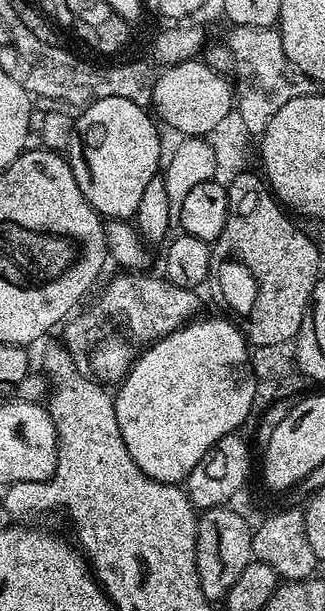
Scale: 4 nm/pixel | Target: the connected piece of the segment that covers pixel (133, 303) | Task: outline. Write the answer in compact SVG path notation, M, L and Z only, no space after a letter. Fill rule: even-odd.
M123 270L118 274L120 276L113 277L104 286L103 293L96 298L95 304L89 305L90 303L88 303L82 311L72 315L66 321L65 327L62 329L62 332L64 331L62 343L72 353L80 354L79 352L83 351L86 353L94 348L100 340L104 339L103 327L113 323L114 320L127 324L128 333L126 332L126 335L132 341L154 342L161 339L162 336L168 336L182 328L188 318L200 315L198 296L200 293L196 289L174 285L173 282L164 279L159 274L150 276L152 273L147 270L142 272Z

